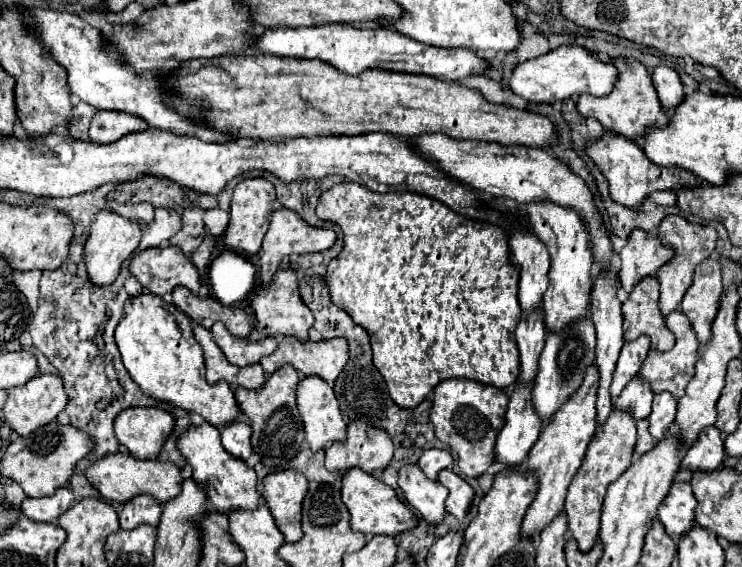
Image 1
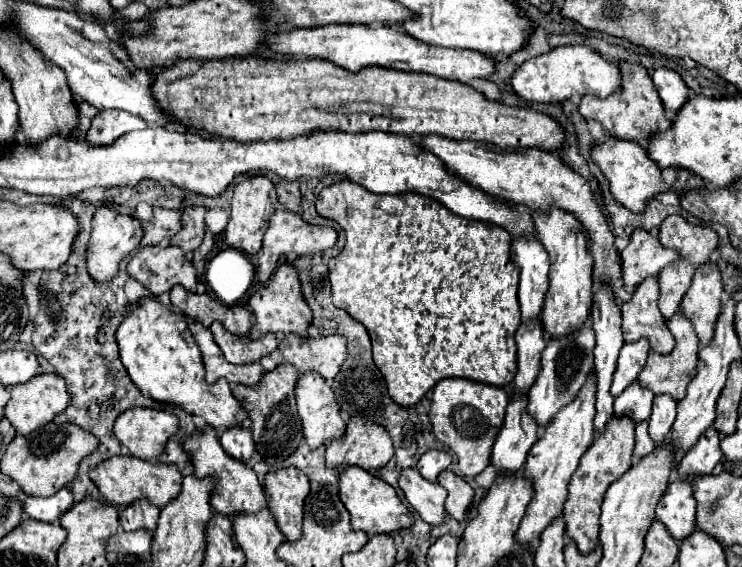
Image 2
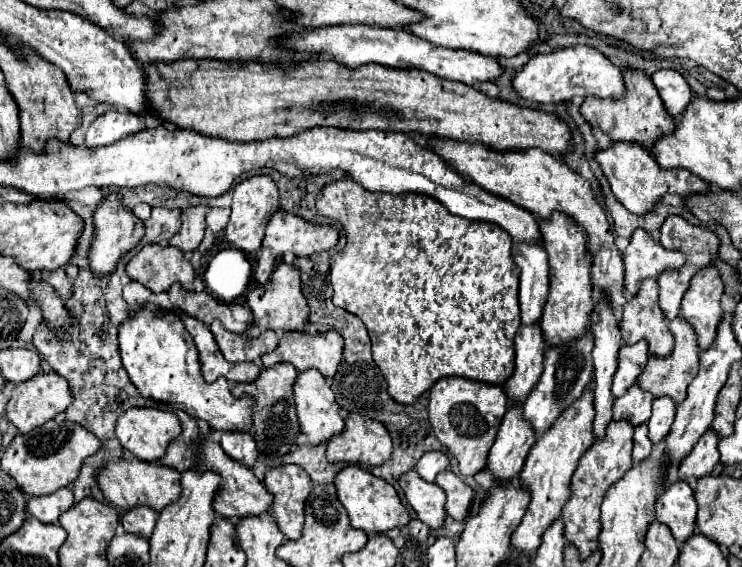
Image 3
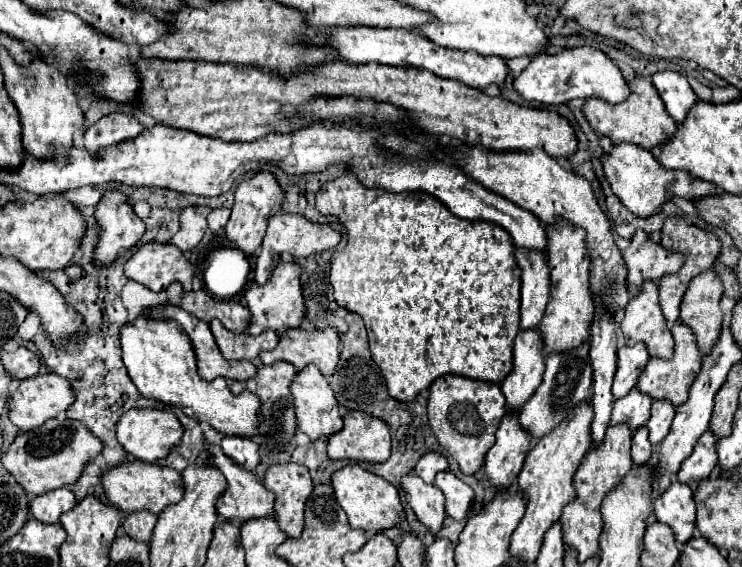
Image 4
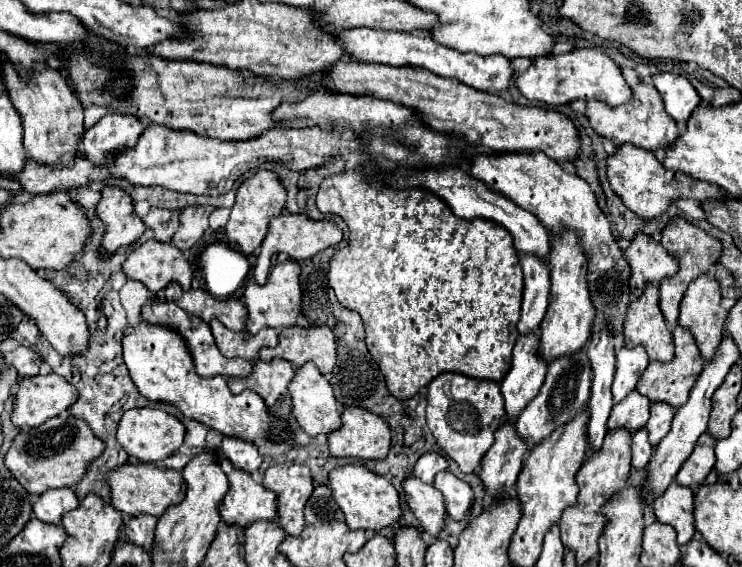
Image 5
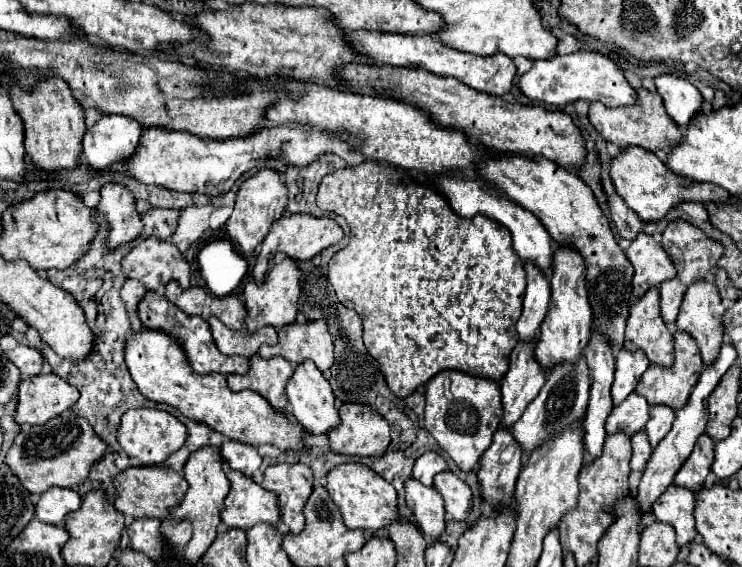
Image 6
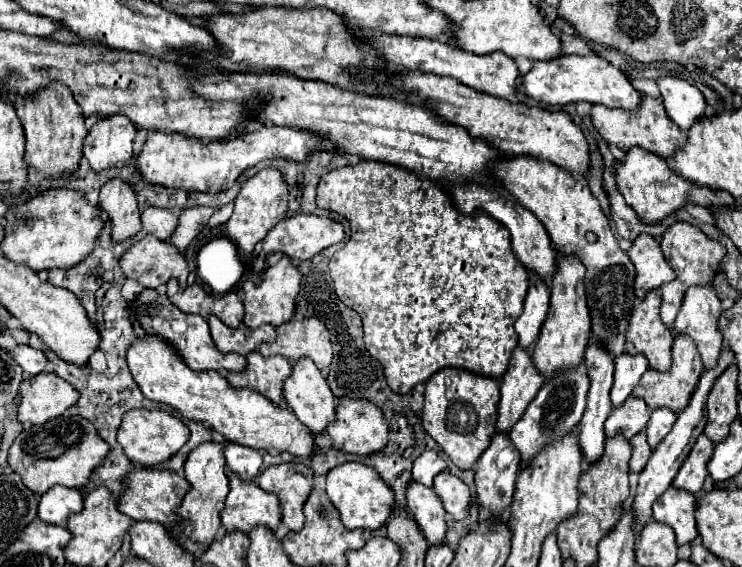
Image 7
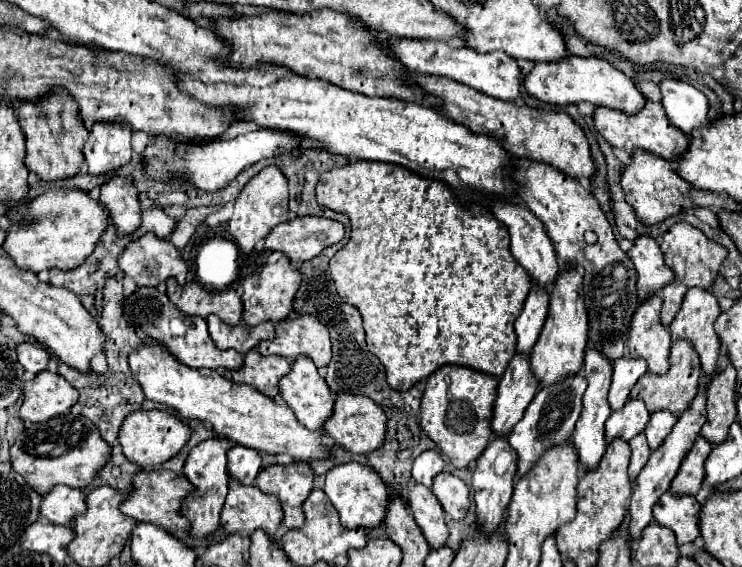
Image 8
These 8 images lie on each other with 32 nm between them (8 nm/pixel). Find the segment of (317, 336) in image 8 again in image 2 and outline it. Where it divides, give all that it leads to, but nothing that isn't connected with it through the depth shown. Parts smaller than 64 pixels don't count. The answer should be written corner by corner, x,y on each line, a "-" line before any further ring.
284,334
278,348
272,354
260,358
264,370
274,370
278,364
288,362
300,374
316,370
326,380
332,380
338,374
344,360
346,360
346,340
338,334
318,338

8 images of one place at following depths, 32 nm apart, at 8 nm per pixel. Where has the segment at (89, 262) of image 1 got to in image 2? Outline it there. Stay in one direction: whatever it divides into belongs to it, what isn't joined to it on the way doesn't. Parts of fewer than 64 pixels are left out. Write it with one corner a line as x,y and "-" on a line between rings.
102,204
98,206
94,220
92,220
92,236
90,236
90,244
88,244
88,272
92,274
94,280
110,280
112,276
116,276
118,272
118,264
124,256
128,256
142,240
142,224
138,220
132,220
132,216
122,214
116,210
116,206
112,204

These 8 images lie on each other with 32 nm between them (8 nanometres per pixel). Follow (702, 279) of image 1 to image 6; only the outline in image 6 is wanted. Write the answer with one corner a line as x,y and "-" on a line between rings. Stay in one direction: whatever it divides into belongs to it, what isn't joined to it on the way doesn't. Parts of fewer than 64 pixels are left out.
702,280
698,284
692,284
686,290
686,296
684,296
682,306
680,306
680,314
676,318
676,328
682,330
682,332
688,332
696,340
706,366
714,364
714,360
720,352
722,340
724,340
722,314
724,314
724,306
720,304
720,294
718,294
718,288
714,286
712,280

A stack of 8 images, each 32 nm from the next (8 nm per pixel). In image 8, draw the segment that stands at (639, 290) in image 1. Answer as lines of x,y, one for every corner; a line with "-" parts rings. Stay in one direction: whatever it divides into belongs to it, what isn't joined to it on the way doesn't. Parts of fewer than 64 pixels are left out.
658,294
650,296
636,310
626,342
630,358
644,358
648,362
648,372
652,374
664,374
668,370
672,346
670,332
660,324
660,308
662,298

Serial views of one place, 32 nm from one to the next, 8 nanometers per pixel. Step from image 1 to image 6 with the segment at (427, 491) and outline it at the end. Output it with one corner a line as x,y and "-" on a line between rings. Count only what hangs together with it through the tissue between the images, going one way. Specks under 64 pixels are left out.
410,478
406,482
406,504
412,510
420,530
432,542
438,542
446,528
446,510
442,504
442,496
434,488

